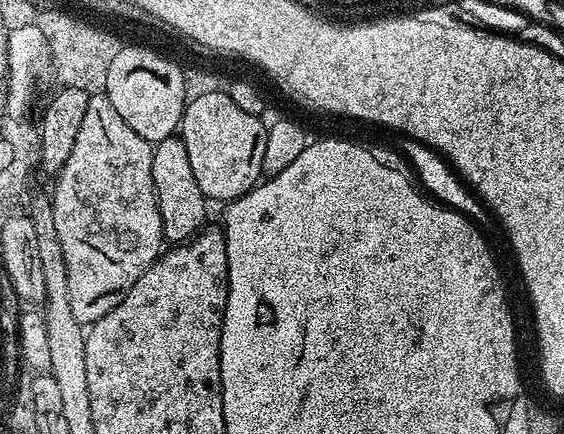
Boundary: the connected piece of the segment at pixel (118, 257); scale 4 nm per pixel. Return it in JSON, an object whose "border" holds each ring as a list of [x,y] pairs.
{"border":[[[96,92],[86,104],[86,116],[82,128],[74,140],[70,160],[55,175],[56,191],[51,191],[54,214],[54,232],[62,246],[66,262],[70,308],[76,321],[81,324],[96,322],[120,303],[122,296],[154,264],[166,246],[164,221],[158,208],[152,175],[153,143],[142,140],[122,116],[118,116],[108,95]]]}

